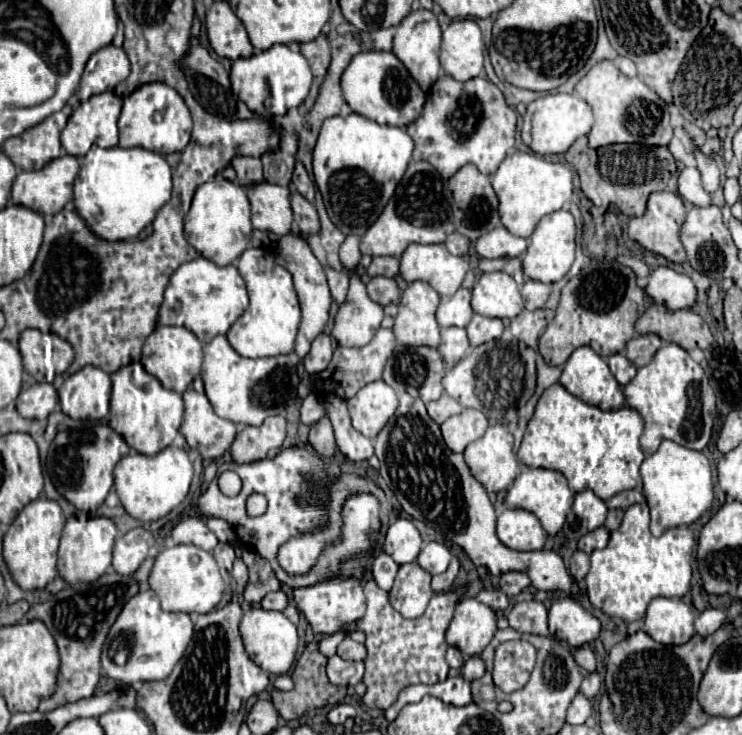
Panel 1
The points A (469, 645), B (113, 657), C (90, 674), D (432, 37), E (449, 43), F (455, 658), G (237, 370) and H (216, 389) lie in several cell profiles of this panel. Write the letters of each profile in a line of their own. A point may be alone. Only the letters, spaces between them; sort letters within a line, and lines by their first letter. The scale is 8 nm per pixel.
A
B
C
D
E
F
G H

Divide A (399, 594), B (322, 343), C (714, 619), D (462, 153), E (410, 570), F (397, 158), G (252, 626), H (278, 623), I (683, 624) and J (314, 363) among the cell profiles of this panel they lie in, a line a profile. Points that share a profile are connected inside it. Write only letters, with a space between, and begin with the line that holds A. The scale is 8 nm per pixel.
A E
B J
C
D
F
G H
I

